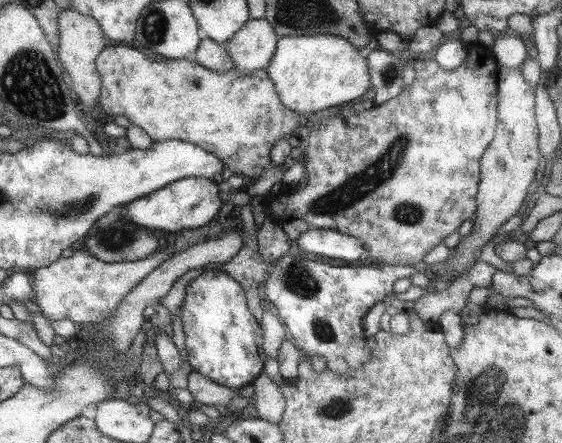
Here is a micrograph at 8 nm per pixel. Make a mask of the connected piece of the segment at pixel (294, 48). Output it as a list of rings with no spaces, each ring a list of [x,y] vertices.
[[[277,36],[276,47],[269,64],[266,67],[268,76],[272,79],[285,108],[303,116],[303,112],[309,116],[309,112],[317,110],[331,110],[331,106],[345,107],[345,102],[355,101],[367,88],[369,88],[369,76],[367,76],[365,58],[359,56],[355,45],[338,36]]]

